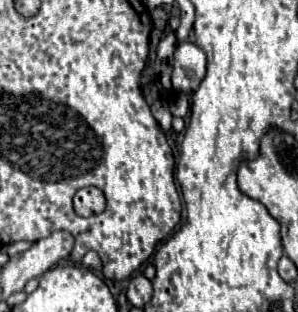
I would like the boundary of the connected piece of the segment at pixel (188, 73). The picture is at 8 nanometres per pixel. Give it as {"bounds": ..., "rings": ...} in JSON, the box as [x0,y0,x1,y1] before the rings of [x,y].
{"bounds":[171,42,205,92],"rings":[[[179,42],[173,56],[171,82],[179,92],[193,92],[205,76],[205,54],[193,42]]]}

